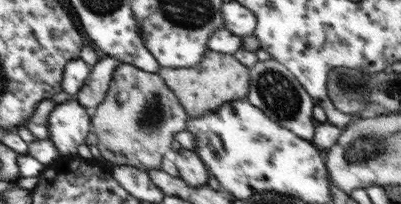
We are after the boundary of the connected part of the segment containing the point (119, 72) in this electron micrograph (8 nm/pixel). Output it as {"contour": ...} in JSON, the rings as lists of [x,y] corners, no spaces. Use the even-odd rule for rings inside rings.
{"contour":[[[118,63],[116,68],[114,68],[108,91],[106,92],[104,99],[102,99],[102,101],[92,111],[92,114],[93,132],[97,139],[95,146],[98,148],[102,159],[104,159],[104,161],[110,161],[110,163],[112,163],[112,167],[126,165],[130,167],[141,168],[145,172],[146,169],[160,169],[161,159],[164,157],[164,153],[170,149],[172,135],[174,135],[174,133],[178,133],[178,131],[184,131],[185,127],[188,125],[188,115],[181,106],[180,100],[173,94],[173,91],[170,91],[170,88],[164,83],[161,77],[157,73],[155,74],[154,72],[142,71],[141,68],[134,67],[133,64],[127,63]]]}

